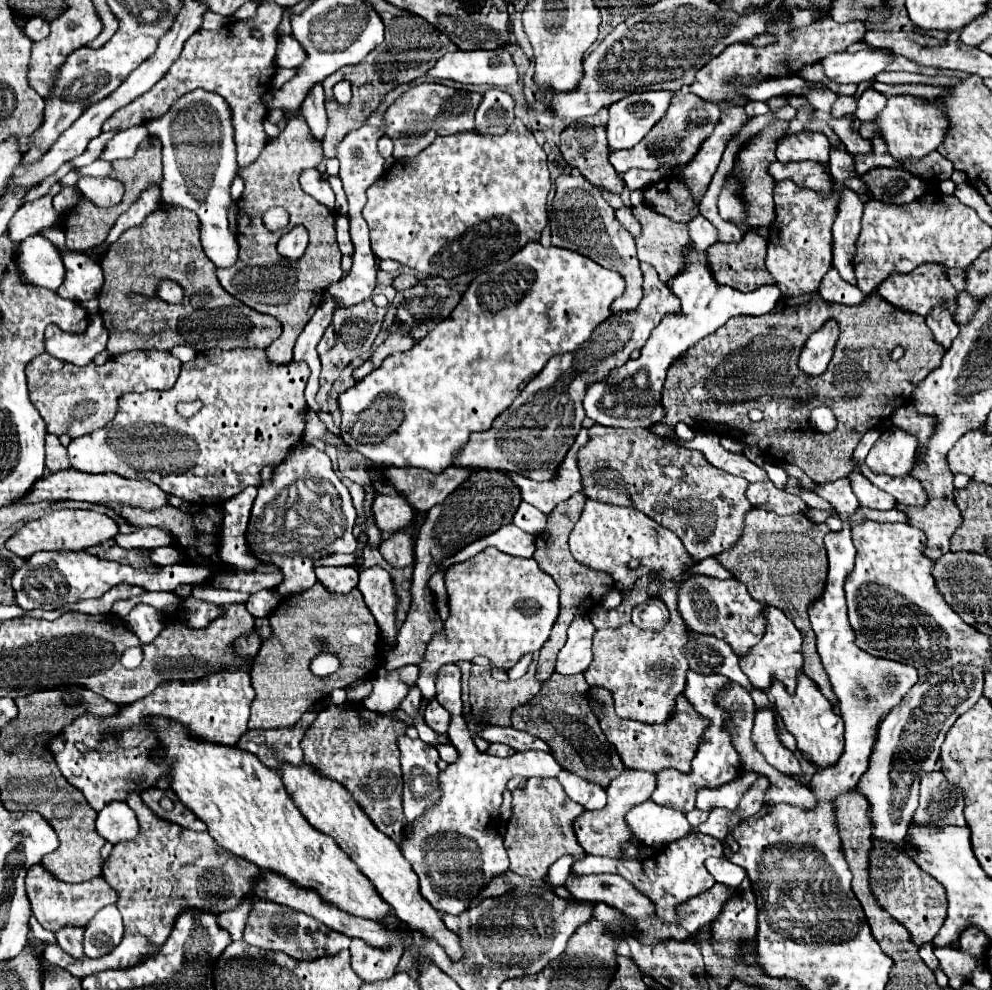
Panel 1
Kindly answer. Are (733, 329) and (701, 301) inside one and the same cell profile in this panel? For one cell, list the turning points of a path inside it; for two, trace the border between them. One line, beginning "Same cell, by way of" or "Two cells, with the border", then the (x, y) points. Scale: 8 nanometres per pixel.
Two cells, with the border (693, 347), (701, 339), (708, 337), (711, 333), (716, 333), (717, 329), (720, 329), (733, 317), (741, 315), (760, 317), (769, 313)

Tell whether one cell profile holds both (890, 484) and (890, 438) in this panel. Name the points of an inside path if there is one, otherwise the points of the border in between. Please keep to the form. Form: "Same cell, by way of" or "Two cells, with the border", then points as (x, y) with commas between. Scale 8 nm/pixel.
Two cells, with the border (864, 460), (864, 462), (870, 467), (870, 469), (873, 472), (876, 472), (877, 474), (885, 474), (890, 475), (891, 477), (900, 478), (910, 474)

